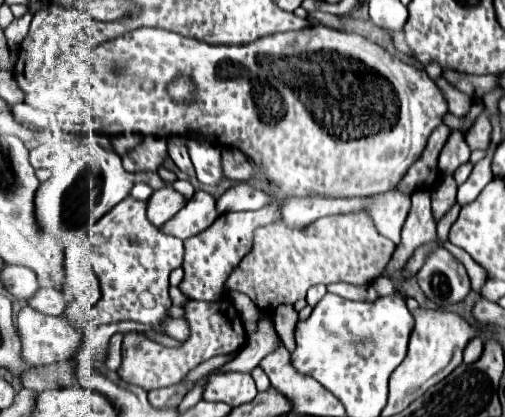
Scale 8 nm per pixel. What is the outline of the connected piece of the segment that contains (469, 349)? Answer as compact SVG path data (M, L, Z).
M472 338L464 350L464 364L472 364L480 354L482 354L484 342L480 338Z

